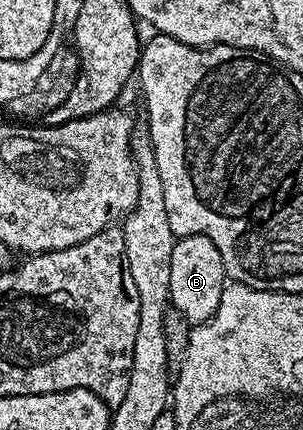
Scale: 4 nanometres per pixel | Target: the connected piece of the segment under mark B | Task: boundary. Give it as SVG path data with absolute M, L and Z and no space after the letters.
M182 235L174 245L174 253L170 257L170 303L182 313L189 323L206 323L218 309L218 301L222 301L222 293L226 286L226 276L222 265L222 253L214 246L214 241L205 235Z

